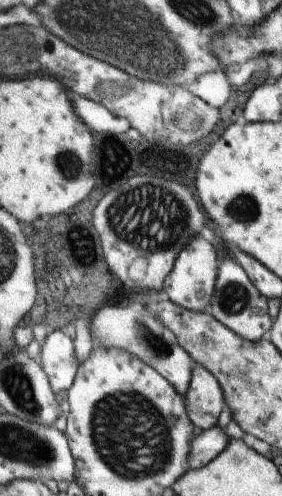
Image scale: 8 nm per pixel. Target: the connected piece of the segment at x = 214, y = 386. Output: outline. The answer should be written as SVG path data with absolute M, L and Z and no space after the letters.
M195 364L190 389L184 397L190 418L202 431L218 426L220 412L226 406L224 396L225 392L217 377L209 369Z

